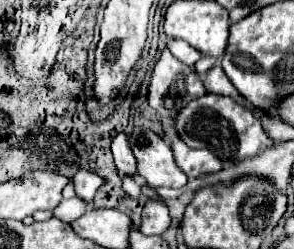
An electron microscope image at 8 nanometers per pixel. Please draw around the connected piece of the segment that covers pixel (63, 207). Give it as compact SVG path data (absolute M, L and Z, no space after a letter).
M73 197L73 199L63 199L55 209L53 209L53 217L61 219L61 221L67 221L67 223L73 223L77 217L81 217L83 213L87 211L87 203L81 201L79 197Z

